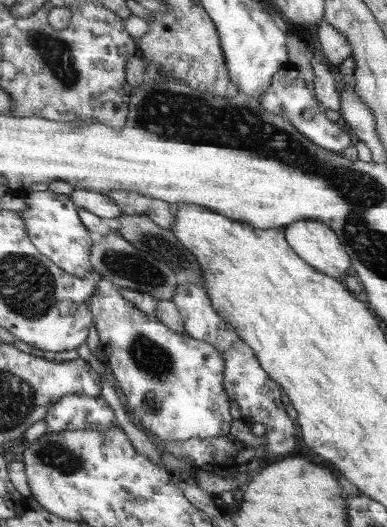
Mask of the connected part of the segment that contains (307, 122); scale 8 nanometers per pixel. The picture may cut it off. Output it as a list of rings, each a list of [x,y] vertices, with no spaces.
[[[284,66],[279,70],[273,79],[273,85],[260,99],[262,107],[287,119],[294,127],[298,128],[300,133],[316,145],[334,153],[342,154],[346,148],[356,142],[356,139],[340,120],[330,121],[326,117],[321,103],[316,99],[315,89],[300,87],[296,83],[298,77],[300,77],[300,73],[296,69],[286,69]]]

